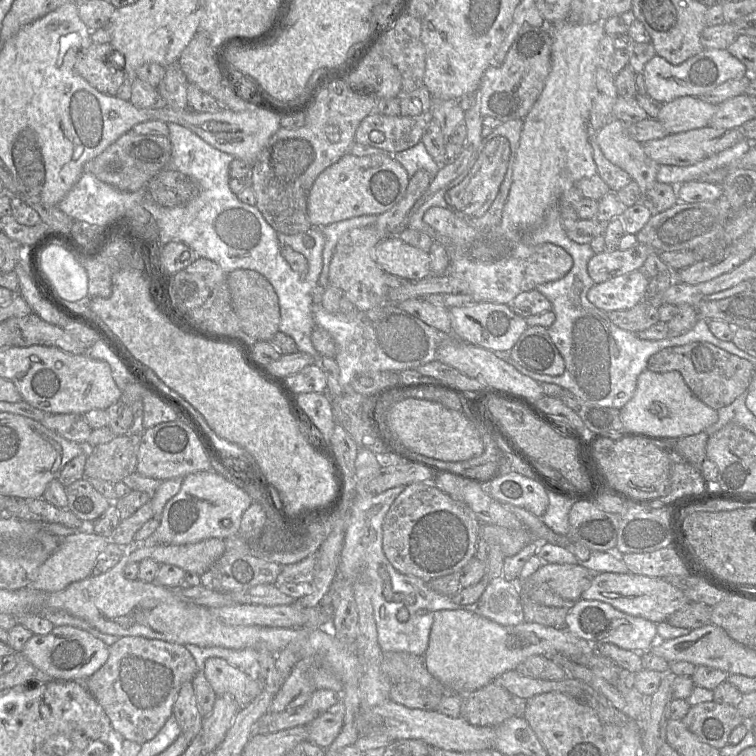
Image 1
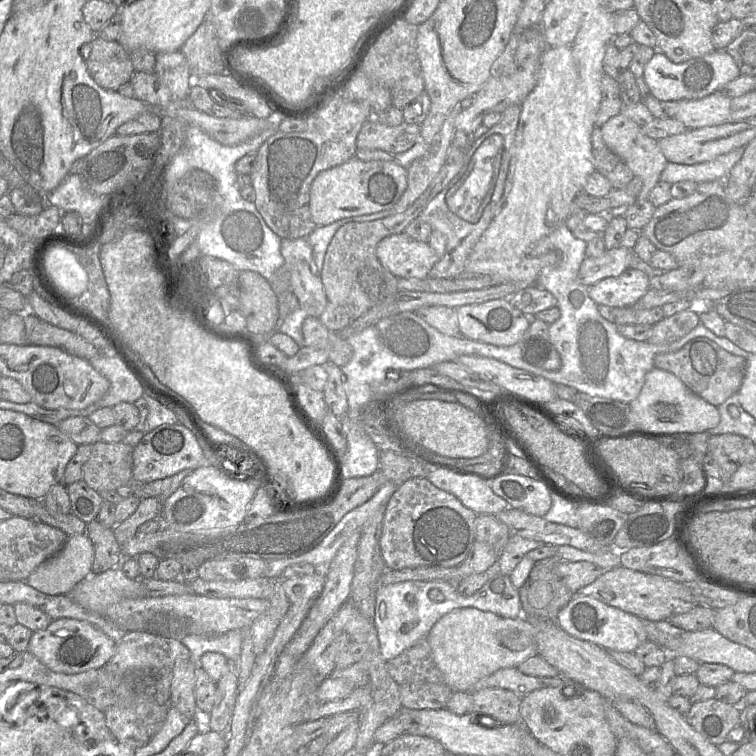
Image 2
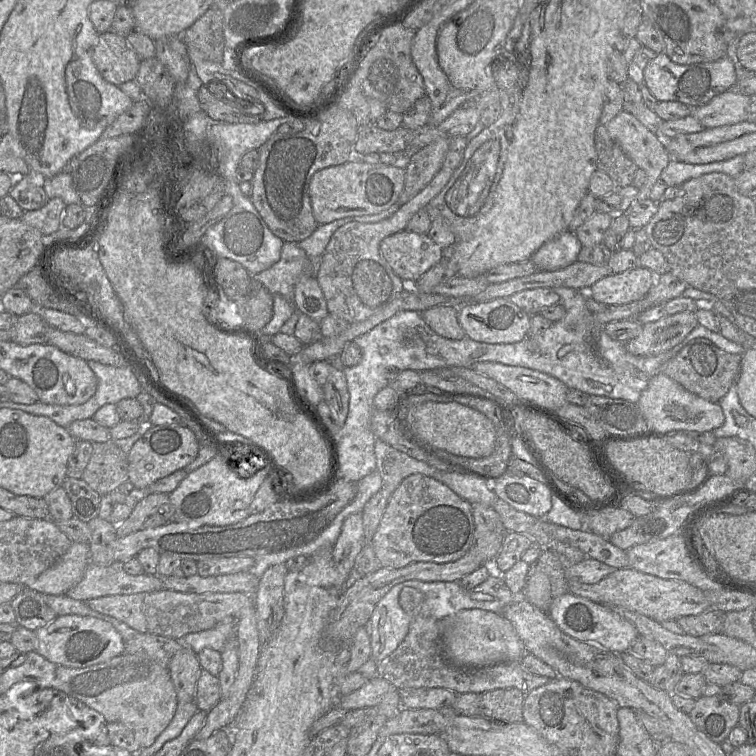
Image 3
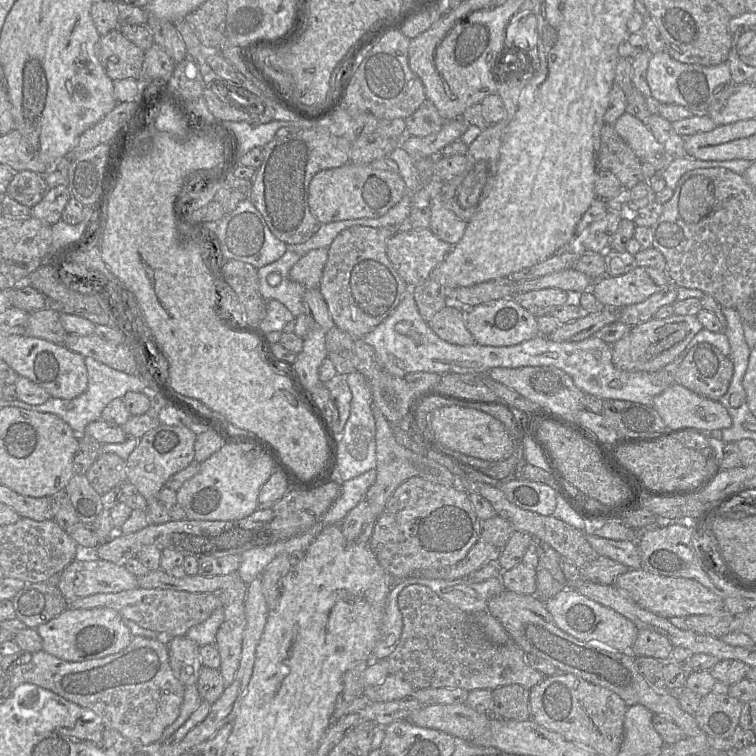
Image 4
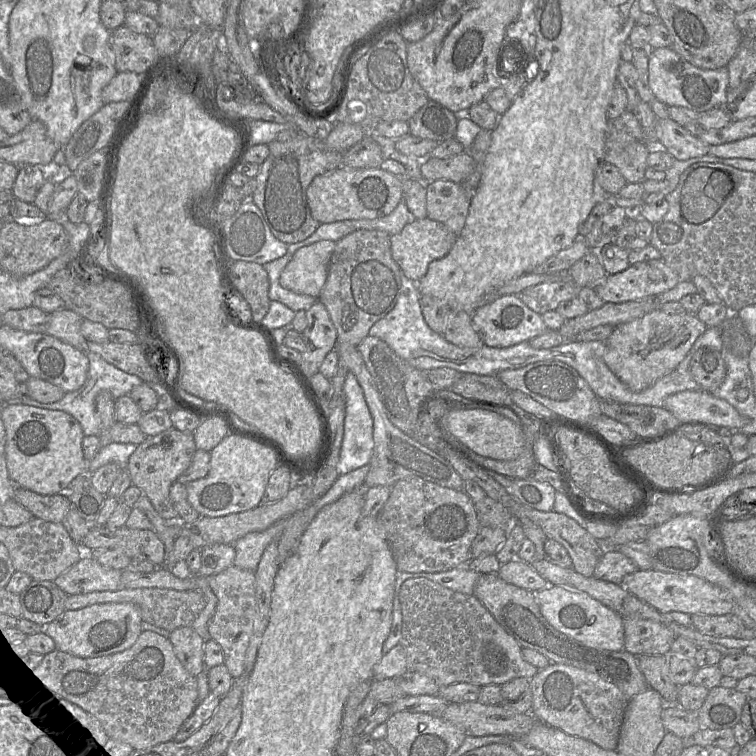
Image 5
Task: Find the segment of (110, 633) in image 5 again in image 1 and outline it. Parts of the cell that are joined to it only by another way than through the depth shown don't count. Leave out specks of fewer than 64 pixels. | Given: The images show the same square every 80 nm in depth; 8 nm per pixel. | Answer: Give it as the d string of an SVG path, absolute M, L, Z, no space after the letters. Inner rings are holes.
M62 625L46 635L33 634L21 654L53 680L85 682L107 661L109 646L83 629Z

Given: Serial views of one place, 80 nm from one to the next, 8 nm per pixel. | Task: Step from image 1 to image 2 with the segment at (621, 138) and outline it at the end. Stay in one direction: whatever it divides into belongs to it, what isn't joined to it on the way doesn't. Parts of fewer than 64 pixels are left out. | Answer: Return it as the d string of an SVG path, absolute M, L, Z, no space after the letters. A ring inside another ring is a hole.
M621 113L610 118L601 127L601 133L606 146L630 168L634 176L641 178L643 187L636 200L646 200L668 163L658 146L658 140L645 135L641 126Z

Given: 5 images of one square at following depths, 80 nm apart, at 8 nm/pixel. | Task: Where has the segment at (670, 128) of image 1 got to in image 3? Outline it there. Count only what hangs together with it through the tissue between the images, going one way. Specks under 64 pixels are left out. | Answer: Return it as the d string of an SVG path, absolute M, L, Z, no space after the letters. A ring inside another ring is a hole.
M730 89L715 96L705 105L690 107L690 115L704 128L742 122L752 118L749 114L750 97Z

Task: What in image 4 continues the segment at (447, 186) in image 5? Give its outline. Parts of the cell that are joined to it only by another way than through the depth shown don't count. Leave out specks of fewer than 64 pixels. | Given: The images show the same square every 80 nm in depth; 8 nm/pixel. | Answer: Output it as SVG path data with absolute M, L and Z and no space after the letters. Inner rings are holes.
M440 194L431 199L430 209L430 230L432 233L452 246L457 244L465 232L467 222L443 205Z

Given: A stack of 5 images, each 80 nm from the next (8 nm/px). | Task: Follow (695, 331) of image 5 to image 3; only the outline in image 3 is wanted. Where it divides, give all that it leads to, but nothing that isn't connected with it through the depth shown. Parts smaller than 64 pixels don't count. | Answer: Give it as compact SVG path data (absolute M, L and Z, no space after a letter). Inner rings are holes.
M695 312L667 315L643 324L641 333L625 343L626 349L633 355L656 356L680 344L698 324Z

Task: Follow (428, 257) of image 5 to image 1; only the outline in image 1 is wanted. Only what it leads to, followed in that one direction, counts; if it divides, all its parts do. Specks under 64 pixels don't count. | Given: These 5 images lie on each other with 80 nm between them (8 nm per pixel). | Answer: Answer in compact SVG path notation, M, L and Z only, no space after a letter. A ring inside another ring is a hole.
M398 237L381 241L374 249L374 259L385 273L407 280L420 280L431 275L429 253Z

